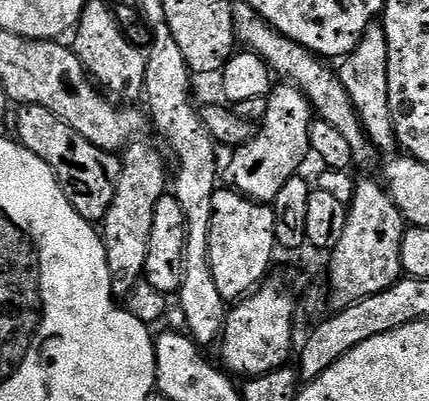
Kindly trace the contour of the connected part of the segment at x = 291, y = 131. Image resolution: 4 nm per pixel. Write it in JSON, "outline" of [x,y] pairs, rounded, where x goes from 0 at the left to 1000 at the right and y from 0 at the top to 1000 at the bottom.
{"outline":[[[678,209],[646,212],[622,249],[625,267],[594,344],[538,377],[529,461],[590,504],[632,509],[639,489],[648,489],[650,474],[667,461],[667,449],[692,441],[702,431],[699,411],[723,394],[723,319],[732,277],[718,242]]]}

